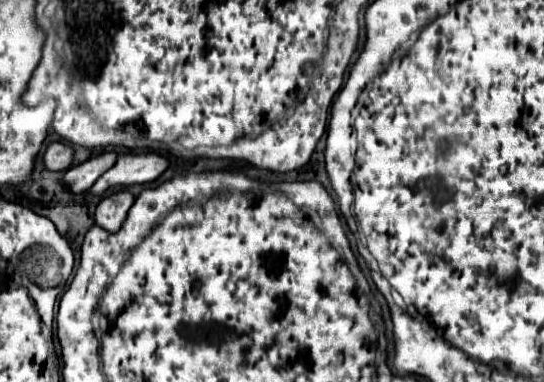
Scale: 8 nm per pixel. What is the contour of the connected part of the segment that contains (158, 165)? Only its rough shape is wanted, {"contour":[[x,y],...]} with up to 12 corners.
{"contour":[[126,153],[90,189],[152,183],[168,169],[158,153]]}

